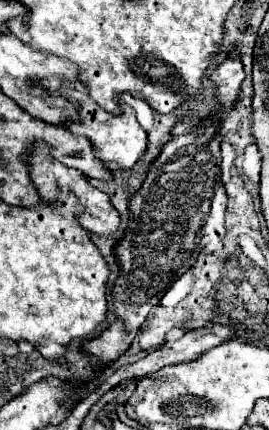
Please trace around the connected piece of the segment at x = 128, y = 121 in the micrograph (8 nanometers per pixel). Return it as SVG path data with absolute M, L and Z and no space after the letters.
M66 84L66 88L62 88L62 96L66 96L68 100L74 100L74 104L78 104L78 110L82 112L82 124L70 124L70 132L90 138L90 142L98 150L98 156L104 162L116 162L118 168L130 170L138 160L144 158L144 154L148 152L148 134L138 124L136 112L128 104L122 104L122 114L114 116L114 114L102 110L88 96L88 92L84 88L78 88L76 84Z

